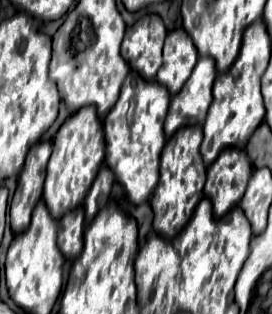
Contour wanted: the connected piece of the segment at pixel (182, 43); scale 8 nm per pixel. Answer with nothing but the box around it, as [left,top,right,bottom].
[157,29,197,95]

